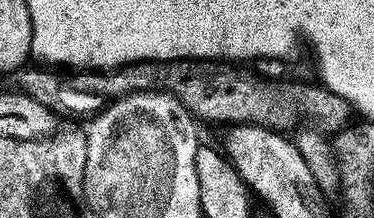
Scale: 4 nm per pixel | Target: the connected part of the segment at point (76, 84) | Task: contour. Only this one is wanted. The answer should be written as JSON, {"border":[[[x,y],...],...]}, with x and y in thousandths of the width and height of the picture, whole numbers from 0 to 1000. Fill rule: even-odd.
{"border":[[[457,271],[452,280],[393,280],[388,289],[340,289],[332,307],[307,307],[302,317],[209,317],[190,335],[176,317],[136,317],[123,298],[91,298],[102,307],[80,307],[83,298],[70,298],[45,330],[43,358],[48,358],[48,385],[43,385],[45,413],[70,431],[75,445],[86,445],[88,459],[107,468],[110,482],[126,491],[128,505],[144,514],[155,537],[168,537],[168,528],[230,528],[227,537],[249,537],[262,523],[265,509],[278,505],[278,495],[302,463],[302,454],[318,454],[334,436],[348,436],[356,417],[406,417],[414,408],[430,408],[455,422],[455,431],[468,436],[487,477],[497,486],[497,505],[519,532],[521,550],[537,555],[543,569],[551,564],[578,564],[583,555],[610,555],[607,564],[620,573],[634,573],[642,564],[666,564],[671,573],[687,573],[695,583],[711,583],[722,601],[749,601],[757,610],[775,610],[799,578],[797,560],[807,541],[818,537],[829,573],[842,587],[858,592],[872,610],[901,610],[912,601],[920,583],[939,560],[941,495],[920,445],[898,445],[898,427],[888,427],[866,394],[842,390],[837,399],[829,381],[741,381],[733,362],[698,362],[690,344],[676,344],[668,326],[644,326],[644,303],[618,298],[604,280],[532,280],[527,271]]]}

